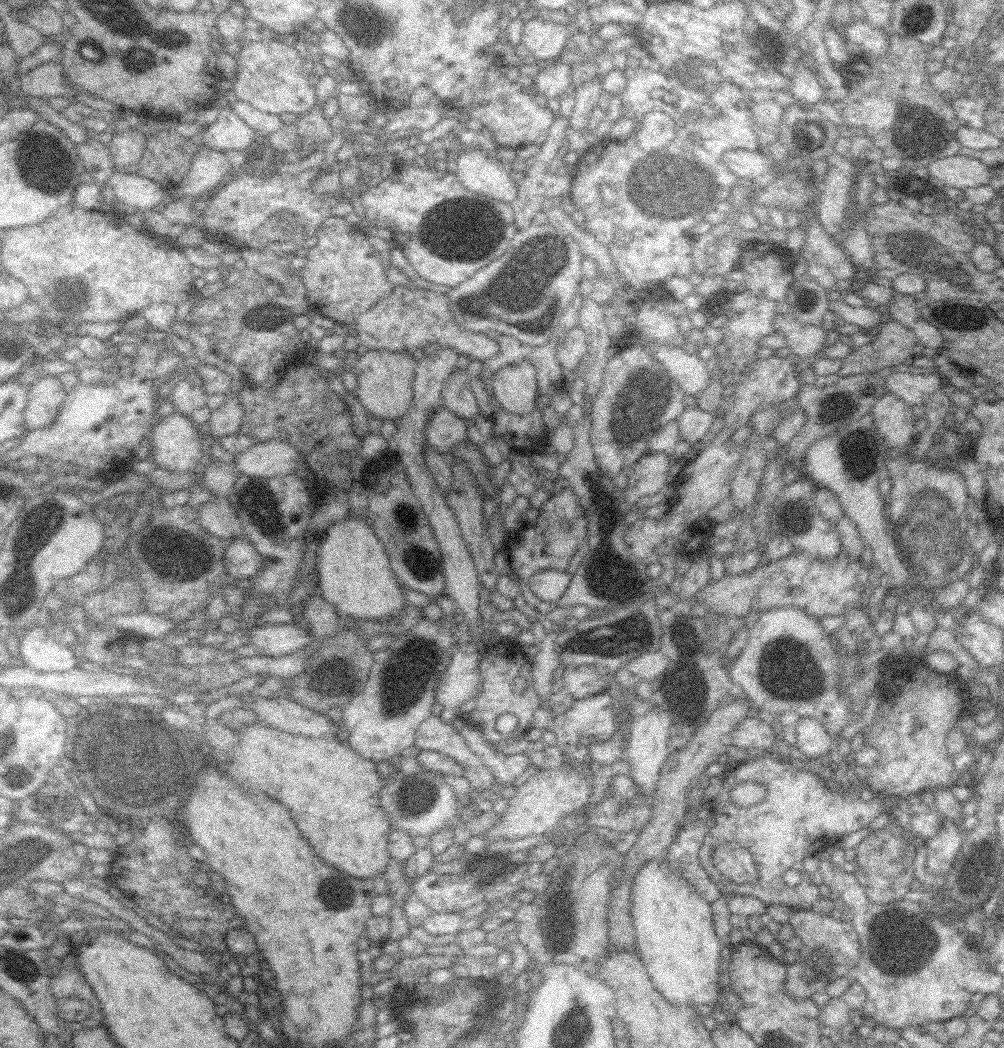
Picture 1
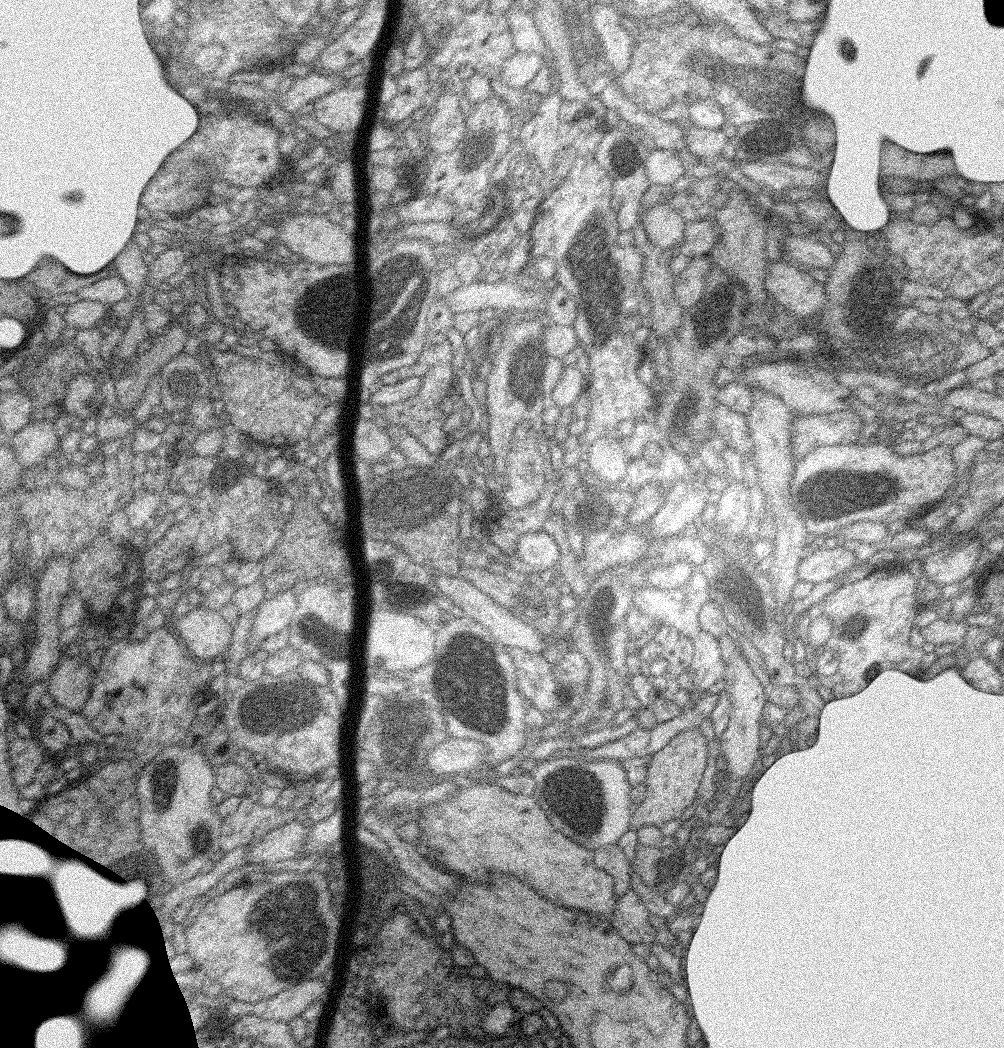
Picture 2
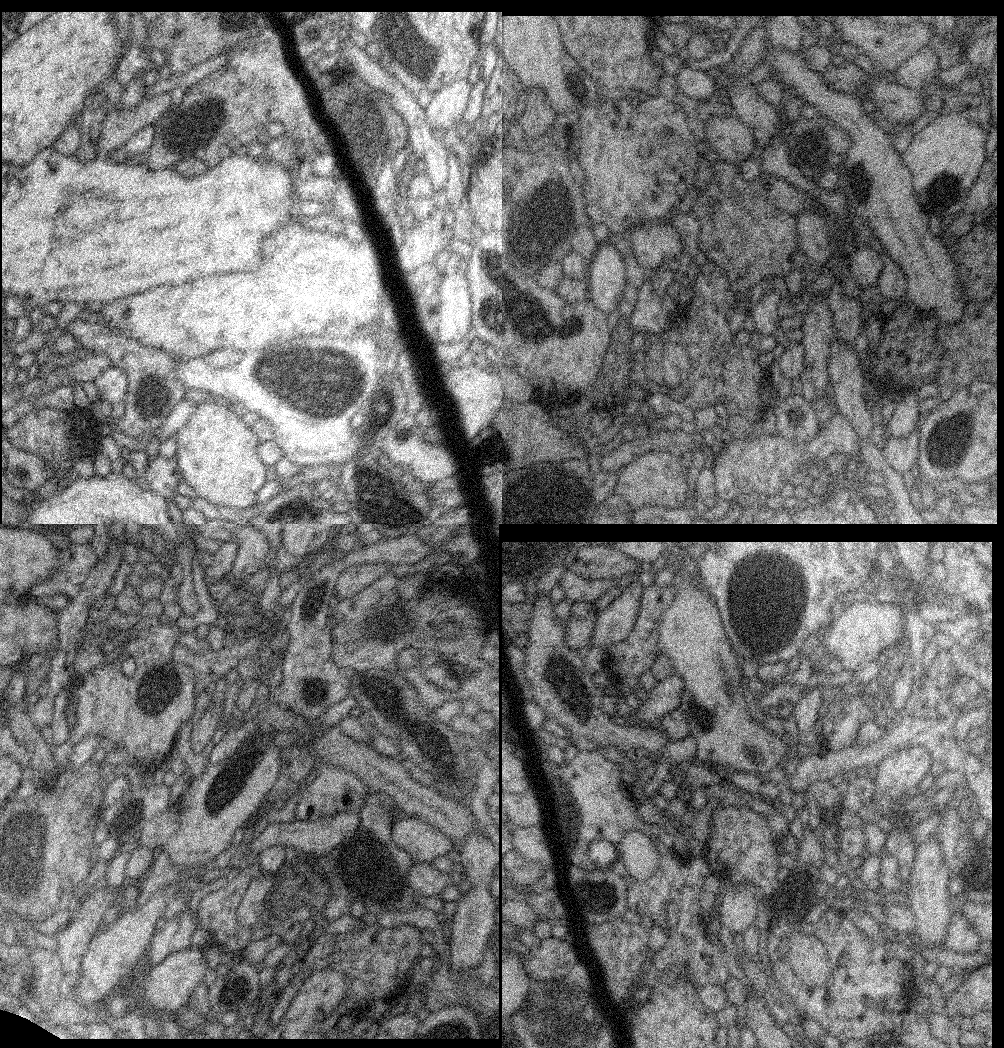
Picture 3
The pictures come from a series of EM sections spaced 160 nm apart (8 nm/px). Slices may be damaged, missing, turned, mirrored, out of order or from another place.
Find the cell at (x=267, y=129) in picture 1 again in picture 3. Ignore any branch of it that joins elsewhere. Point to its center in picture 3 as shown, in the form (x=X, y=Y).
(x=900, y=455)

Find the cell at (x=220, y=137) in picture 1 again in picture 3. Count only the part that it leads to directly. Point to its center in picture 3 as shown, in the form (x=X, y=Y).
(x=903, y=419)

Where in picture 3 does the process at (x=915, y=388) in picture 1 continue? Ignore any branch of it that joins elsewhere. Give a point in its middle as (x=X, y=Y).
(x=424, y=881)

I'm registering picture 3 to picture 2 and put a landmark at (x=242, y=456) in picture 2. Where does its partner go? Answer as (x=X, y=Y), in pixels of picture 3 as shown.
(x=730, y=402)

